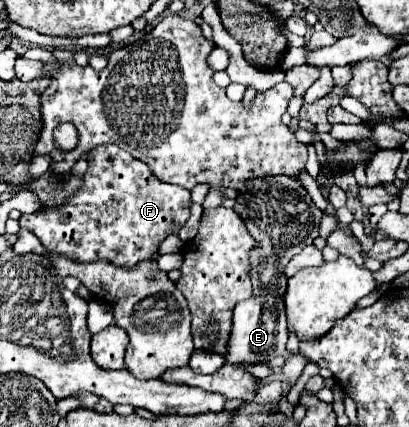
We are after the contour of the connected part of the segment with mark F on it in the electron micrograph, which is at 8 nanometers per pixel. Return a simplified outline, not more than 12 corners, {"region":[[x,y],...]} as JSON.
{"region":[[117,145],[83,187],[21,215],[51,253],[129,267],[189,219],[191,193]]}

